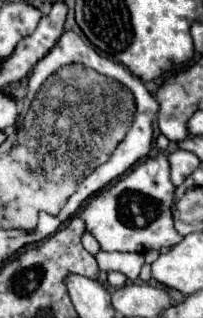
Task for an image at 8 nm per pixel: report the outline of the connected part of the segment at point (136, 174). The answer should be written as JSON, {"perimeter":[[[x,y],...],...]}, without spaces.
{"perimeter":[[[164,155],[140,161],[126,177],[120,177],[108,189],[102,189],[82,211],[86,231],[94,235],[102,251],[146,253],[150,249],[174,247],[184,237],[176,231],[172,219],[176,185],[170,181],[170,165]]]}

